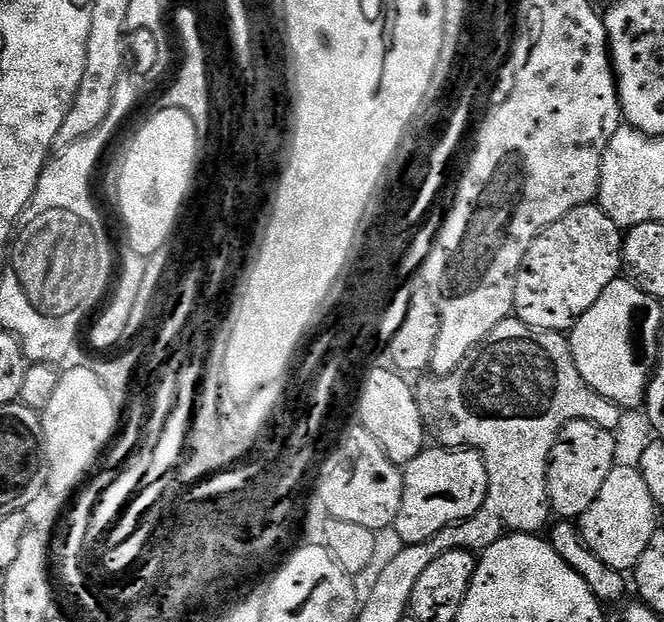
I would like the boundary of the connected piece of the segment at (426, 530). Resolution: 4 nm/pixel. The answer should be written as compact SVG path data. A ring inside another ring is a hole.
M425 447L409 464L403 465L402 506L394 533L401 545L421 544L446 526L470 518L480 509L488 493L488 475L480 453L466 448Z

